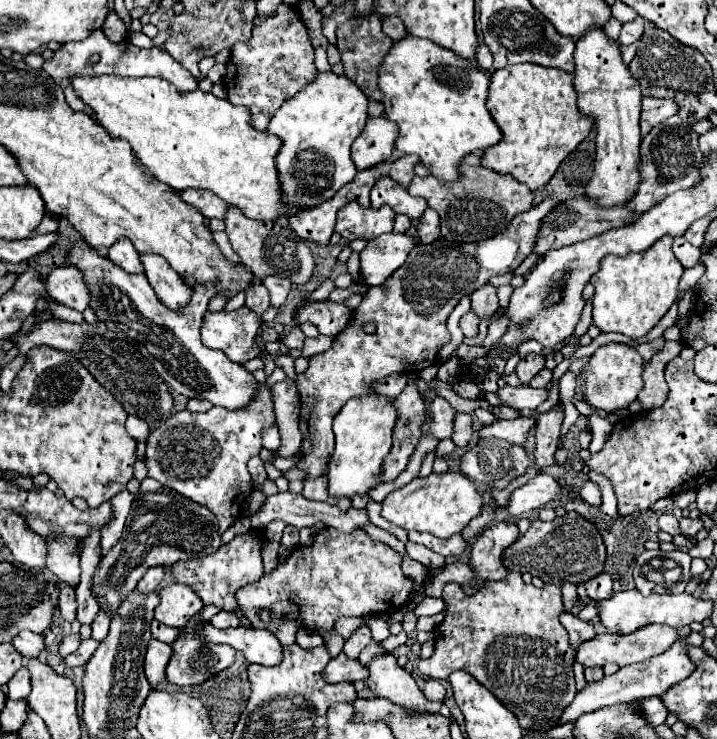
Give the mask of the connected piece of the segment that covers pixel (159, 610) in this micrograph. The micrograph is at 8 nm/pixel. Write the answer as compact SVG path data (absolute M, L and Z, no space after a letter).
M166 584L160 590L160 604L154 608L154 616L158 622L182 628L196 612L204 608L202 600L190 586L184 584Z

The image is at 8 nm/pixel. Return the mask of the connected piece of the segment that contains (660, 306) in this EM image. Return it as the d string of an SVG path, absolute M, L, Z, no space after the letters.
M672 236L660 238L650 250L630 252L628 256L606 256L602 260L600 272L592 276L594 298L592 298L592 318L602 332L620 332L628 338L640 340L646 336L656 322L668 312L676 300L678 280L684 268L672 252Z

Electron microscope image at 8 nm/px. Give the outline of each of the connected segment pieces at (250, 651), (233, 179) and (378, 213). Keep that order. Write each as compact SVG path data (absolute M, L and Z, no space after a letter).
M204 624L200 626L198 634L216 644L230 644L234 650L242 652L248 662L254 662L254 664L276 666L276 662L280 662L282 658L282 644L268 630L260 630L252 626L218 630L212 624Z
M78 76L72 78L72 88L76 96L92 108L96 122L100 122L112 138L130 142L138 160L150 168L160 182L172 186L176 192L188 188L210 190L254 220L274 220L278 214L296 214L290 206L280 204L280 184L276 174L276 150L280 150L280 138L252 130L252 126L248 126L246 106L232 106L228 100L216 98L214 94L202 90L178 92L176 86L160 78Z
M350 202L338 214L336 232L348 242L356 238L372 240L384 232L392 232L394 216L396 214L390 206L382 206L380 210L362 210L360 204Z

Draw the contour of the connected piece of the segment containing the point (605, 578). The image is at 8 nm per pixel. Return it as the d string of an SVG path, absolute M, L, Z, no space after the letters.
M602 572L596 578L586 582L586 594L592 600L606 600L612 596L612 592L614 592L612 590L612 578L606 572Z

